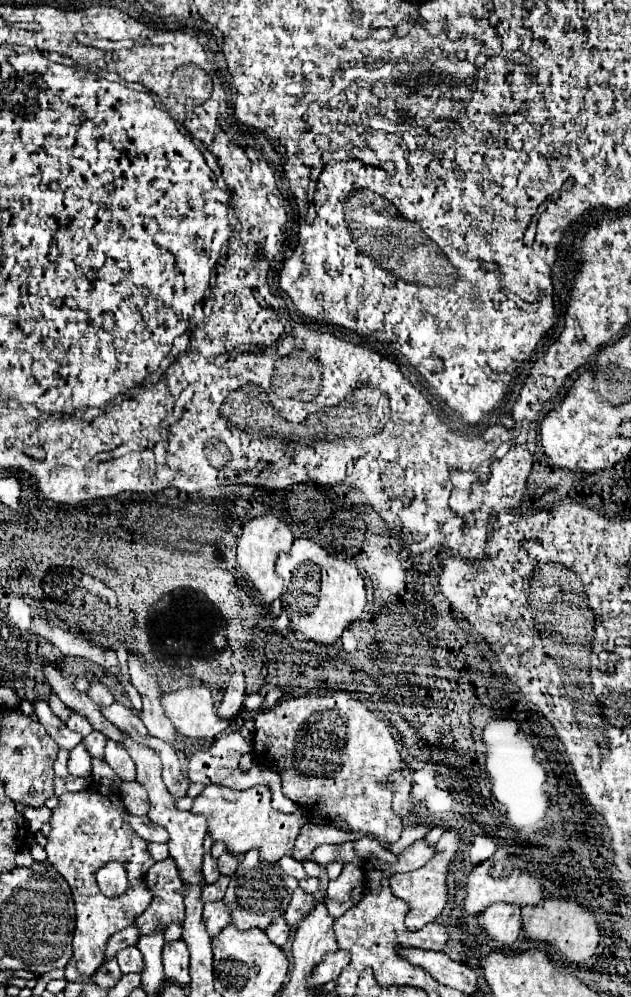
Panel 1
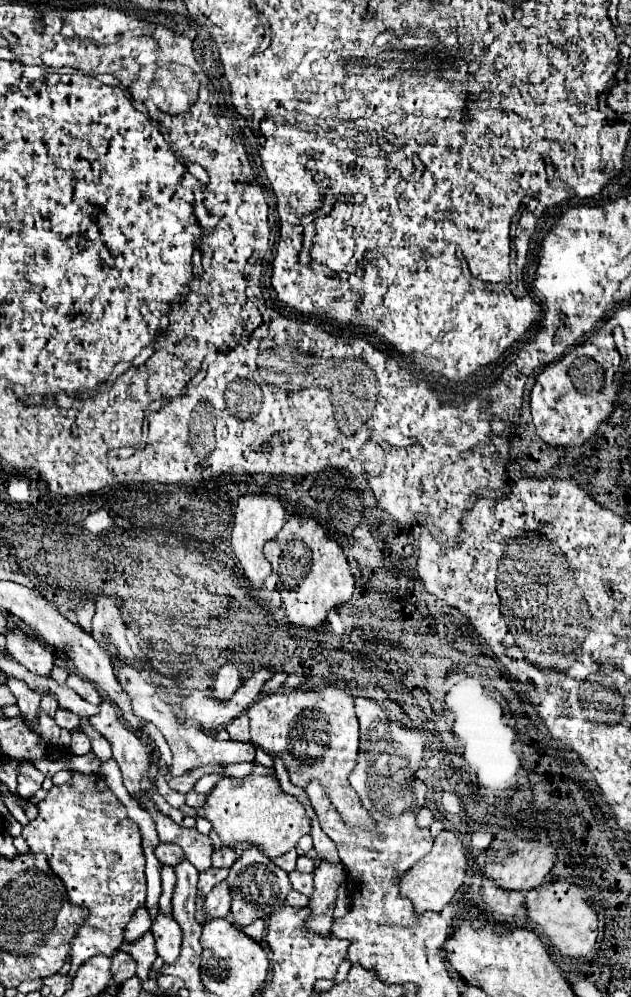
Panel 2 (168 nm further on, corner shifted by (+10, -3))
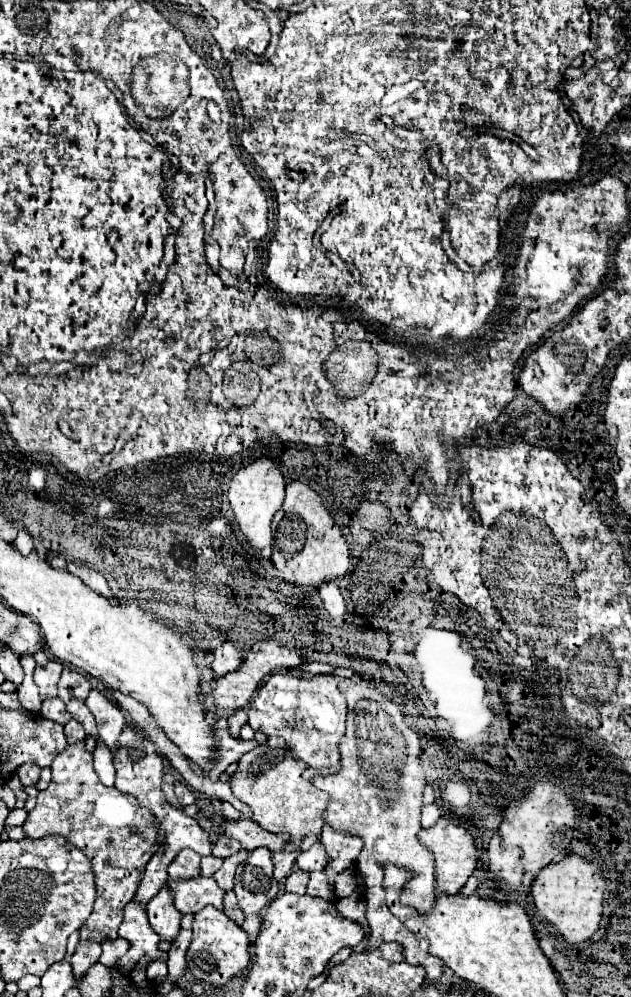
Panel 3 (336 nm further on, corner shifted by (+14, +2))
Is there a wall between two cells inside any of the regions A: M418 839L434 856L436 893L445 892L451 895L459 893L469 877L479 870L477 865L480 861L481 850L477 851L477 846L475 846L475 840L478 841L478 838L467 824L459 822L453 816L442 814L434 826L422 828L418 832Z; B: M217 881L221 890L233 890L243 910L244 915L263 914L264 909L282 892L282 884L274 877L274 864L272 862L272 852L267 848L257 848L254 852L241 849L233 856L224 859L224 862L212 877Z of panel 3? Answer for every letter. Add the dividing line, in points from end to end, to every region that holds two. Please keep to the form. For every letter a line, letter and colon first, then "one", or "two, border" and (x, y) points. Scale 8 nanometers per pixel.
A: one
B: two, border (248, 853), (235, 870), (232, 889)

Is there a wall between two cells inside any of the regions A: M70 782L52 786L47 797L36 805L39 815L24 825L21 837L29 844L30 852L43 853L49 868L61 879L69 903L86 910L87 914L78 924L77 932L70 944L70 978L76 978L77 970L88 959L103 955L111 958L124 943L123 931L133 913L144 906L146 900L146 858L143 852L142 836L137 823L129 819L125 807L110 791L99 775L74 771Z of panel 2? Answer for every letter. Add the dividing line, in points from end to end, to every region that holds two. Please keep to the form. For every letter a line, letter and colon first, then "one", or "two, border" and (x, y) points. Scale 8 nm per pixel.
A: one

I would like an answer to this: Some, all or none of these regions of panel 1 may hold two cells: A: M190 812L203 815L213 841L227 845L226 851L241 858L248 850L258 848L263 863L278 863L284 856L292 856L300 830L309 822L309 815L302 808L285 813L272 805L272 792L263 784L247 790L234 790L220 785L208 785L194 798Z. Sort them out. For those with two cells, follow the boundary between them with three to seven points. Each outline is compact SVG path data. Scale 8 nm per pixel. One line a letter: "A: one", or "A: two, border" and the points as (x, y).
A: one

